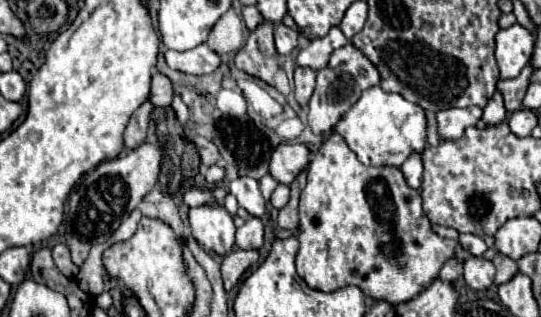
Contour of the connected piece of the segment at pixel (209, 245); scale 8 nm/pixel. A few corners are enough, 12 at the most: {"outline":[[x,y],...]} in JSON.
{"outline":[[224,207],[190,209],[192,237],[224,257],[234,221]]}

